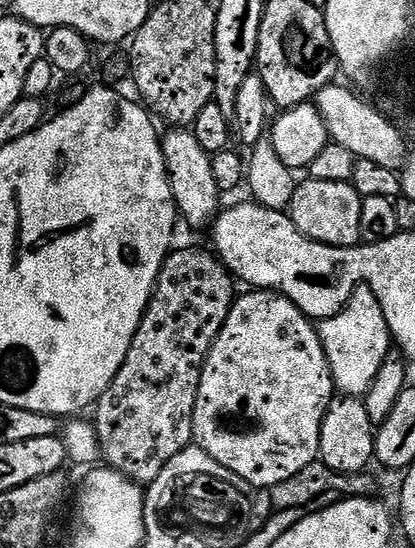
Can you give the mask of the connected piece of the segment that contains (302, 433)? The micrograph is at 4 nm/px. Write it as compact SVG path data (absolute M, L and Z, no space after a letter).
M247 290L242 296L243 293L232 303L231 313L203 365L207 367L207 376L295 376L295 468L305 470L305 466L319 460L321 426L327 407L337 395L327 355L316 325L289 297L275 290Z

